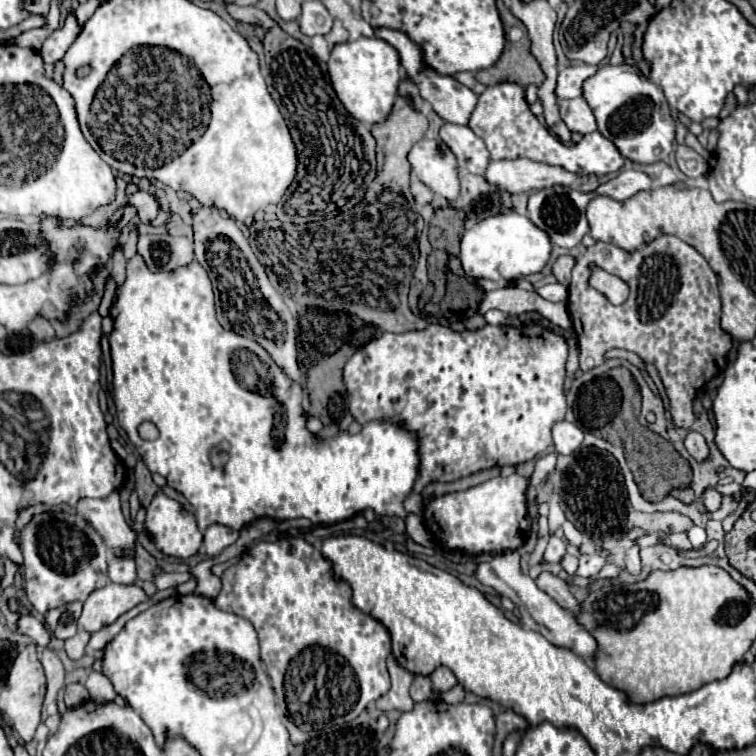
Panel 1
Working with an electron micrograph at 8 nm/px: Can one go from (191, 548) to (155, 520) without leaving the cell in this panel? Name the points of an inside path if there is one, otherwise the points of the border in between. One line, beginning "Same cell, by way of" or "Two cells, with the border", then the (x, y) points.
Same cell, by way of (176, 523)

